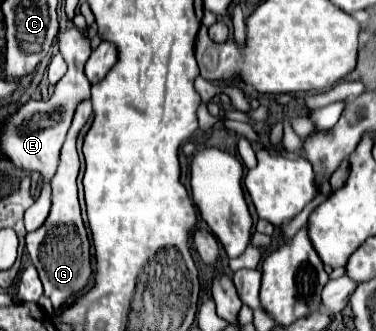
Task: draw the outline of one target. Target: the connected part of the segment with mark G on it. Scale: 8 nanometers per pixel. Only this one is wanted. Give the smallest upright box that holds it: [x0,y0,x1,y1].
[30,99,92,311]

